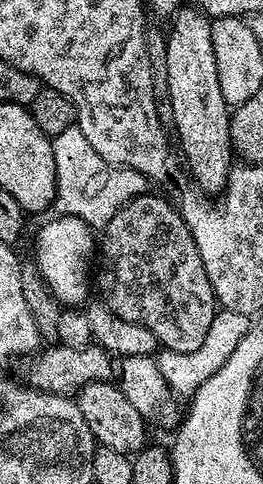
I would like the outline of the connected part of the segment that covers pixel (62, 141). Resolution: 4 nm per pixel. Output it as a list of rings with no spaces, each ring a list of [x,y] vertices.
[[[77,124],[68,127],[68,131],[60,131],[60,135],[56,135],[52,140],[56,159],[56,195],[53,208],[58,209],[59,214],[67,217],[79,217],[84,223],[88,223],[91,229],[98,231],[109,223],[112,215],[116,215],[116,211],[120,211],[120,207],[124,207],[132,198],[141,197],[143,193],[147,192],[148,182],[144,175],[131,169],[125,169],[122,165],[113,165],[100,159],[100,155],[96,155],[96,150],[93,149],[92,143],[88,143],[88,139],[84,139],[84,131],[80,131]]]

